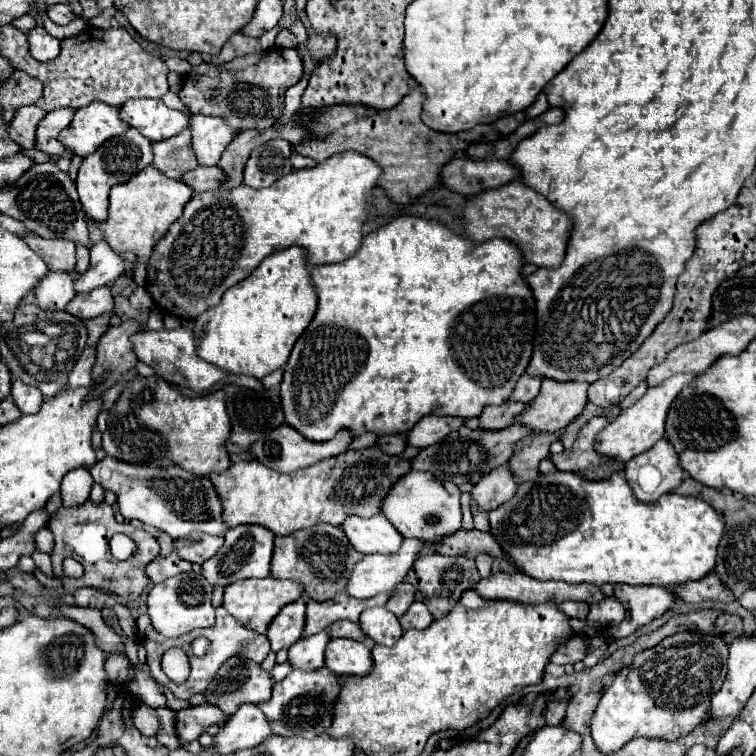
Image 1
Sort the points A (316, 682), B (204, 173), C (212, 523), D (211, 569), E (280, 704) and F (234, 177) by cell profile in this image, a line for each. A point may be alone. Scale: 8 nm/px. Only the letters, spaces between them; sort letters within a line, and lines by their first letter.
A E
B
C
D
F

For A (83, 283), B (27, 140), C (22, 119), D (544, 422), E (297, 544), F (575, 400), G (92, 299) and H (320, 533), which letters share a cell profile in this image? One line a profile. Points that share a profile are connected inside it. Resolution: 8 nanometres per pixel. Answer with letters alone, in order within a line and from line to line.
A
B C
D F
E H
G

